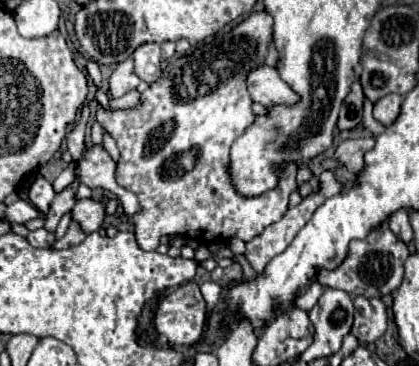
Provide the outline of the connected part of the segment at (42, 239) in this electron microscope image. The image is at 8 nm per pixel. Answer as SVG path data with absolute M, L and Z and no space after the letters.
M40 228L40 230L34 230L28 234L28 242L34 246L34 248L48 248L56 242L56 234L54 232L46 232L46 228Z

